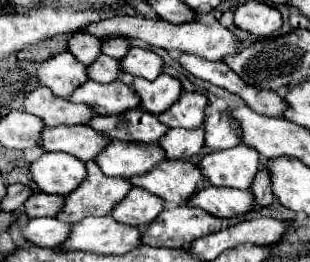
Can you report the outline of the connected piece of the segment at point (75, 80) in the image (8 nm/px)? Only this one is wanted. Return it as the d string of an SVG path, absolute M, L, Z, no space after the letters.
M62 51L38 65L38 81L56 97L66 99L72 93L72 87L78 87L88 79L84 79L84 65L76 63L68 51Z

